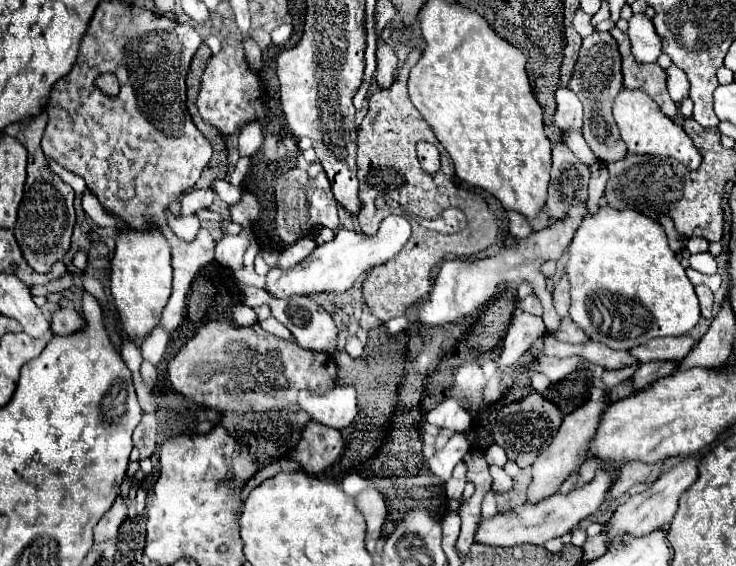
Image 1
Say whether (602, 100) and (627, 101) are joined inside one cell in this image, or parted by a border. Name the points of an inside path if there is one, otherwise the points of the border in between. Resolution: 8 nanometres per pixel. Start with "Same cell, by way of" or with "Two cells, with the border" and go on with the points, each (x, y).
Two cells, with the border (625, 87), (615, 99), (613, 117), (618, 125), (620, 136), (626, 143), (627, 153)

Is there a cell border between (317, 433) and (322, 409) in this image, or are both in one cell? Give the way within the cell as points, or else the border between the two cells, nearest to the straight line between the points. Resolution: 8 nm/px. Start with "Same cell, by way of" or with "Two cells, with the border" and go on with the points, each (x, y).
Two cells, with the border (310, 420), (321, 422), (326, 426), (331, 426), (332, 428), (336, 428), (336, 430), (341, 431)

